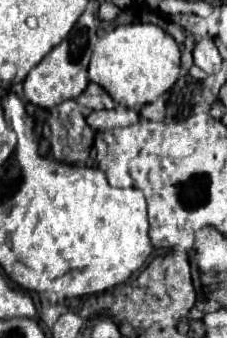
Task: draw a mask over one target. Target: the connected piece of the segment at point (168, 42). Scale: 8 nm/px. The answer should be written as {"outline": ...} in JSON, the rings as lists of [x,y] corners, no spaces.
{"outline":[[[124,24],[104,34],[92,52],[88,76],[100,84],[116,102],[116,106],[138,110],[164,96],[182,74],[180,44],[156,24]]]}

